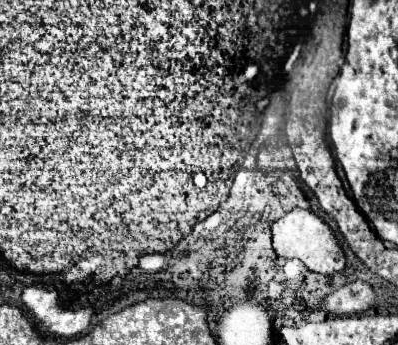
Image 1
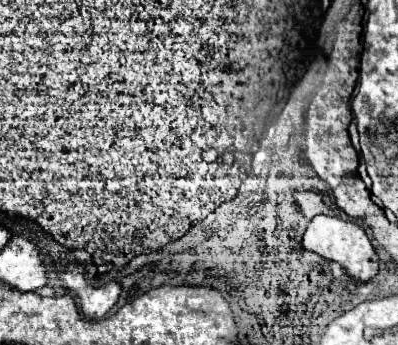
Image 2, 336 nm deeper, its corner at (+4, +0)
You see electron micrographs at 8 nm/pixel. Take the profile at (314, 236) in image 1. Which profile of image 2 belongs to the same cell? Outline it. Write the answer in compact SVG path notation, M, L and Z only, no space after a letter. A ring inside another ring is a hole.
M315 215L305 233L303 233L303 241L301 241L303 249L307 251L313 251L329 261L335 261L339 265L343 265L345 273L353 279L359 279L359 281L369 281L377 269L379 269L379 259L377 259L377 253L375 249L371 247L369 243L369 237L365 235L365 231L357 225L357 223L351 223L351 221L341 221L339 217L329 217L329 215Z

